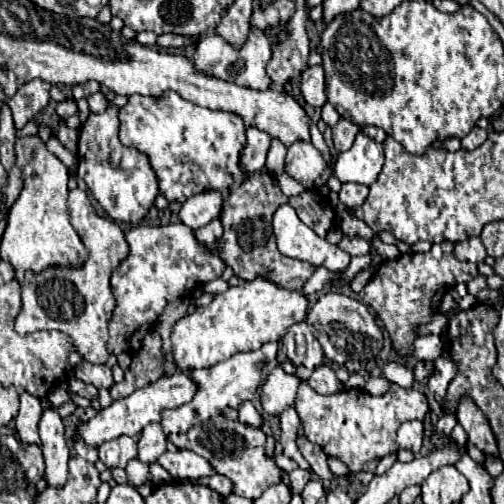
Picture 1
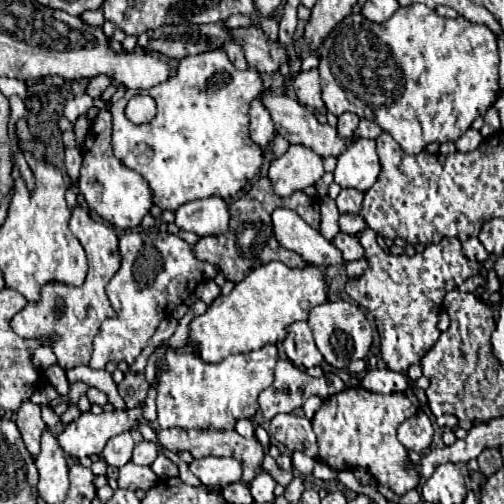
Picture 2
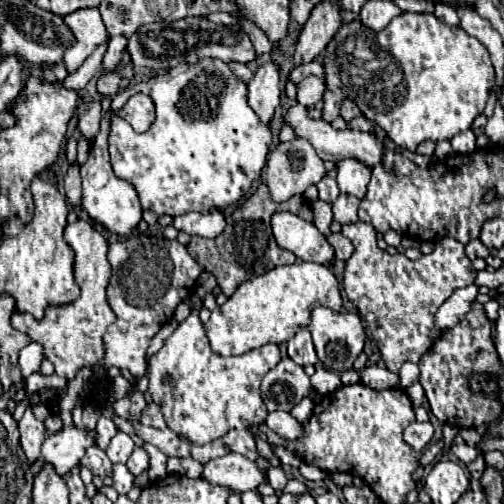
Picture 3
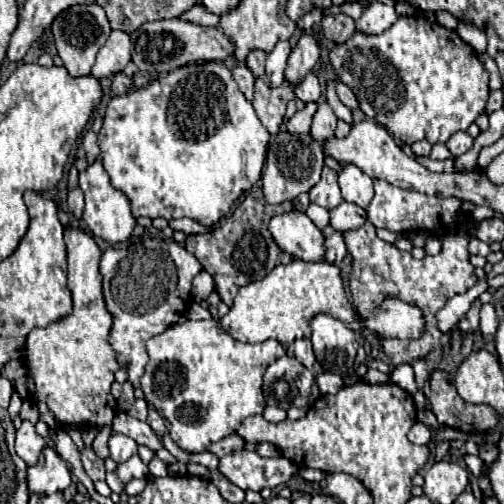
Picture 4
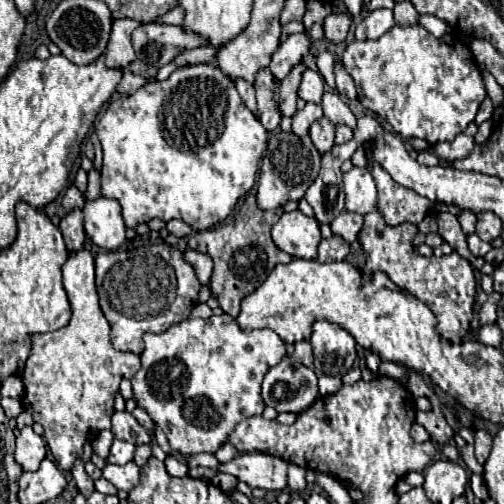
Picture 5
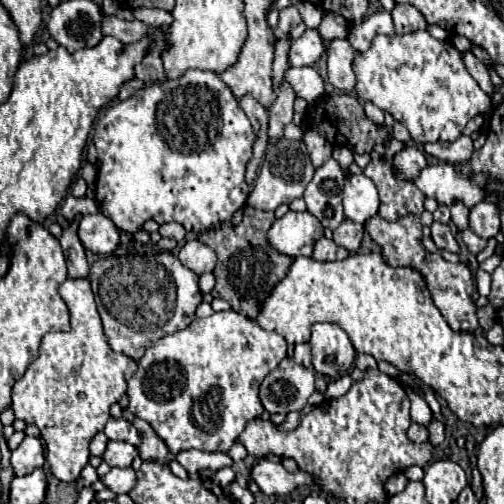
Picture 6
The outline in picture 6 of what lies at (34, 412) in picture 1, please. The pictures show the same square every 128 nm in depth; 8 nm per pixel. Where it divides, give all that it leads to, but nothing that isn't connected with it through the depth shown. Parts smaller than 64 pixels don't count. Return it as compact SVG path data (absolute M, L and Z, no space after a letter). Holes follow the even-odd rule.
M26 436L22 444L12 452L14 476L26 476L28 472L44 466L44 448L38 438Z

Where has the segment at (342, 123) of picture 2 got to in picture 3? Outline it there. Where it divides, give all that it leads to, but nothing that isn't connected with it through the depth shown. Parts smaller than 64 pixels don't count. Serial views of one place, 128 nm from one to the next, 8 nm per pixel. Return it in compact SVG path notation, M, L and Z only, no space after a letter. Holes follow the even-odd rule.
M344 98L344 100L342 100L342 108L340 108L340 116L342 116L344 120L350 120L350 118L354 118L354 116L360 116L360 108L358 108L350 98Z

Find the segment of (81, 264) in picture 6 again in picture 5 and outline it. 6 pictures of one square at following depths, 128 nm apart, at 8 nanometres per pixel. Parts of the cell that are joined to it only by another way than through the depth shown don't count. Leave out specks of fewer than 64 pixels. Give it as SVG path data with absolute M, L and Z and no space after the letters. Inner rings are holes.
M72 210L66 218L62 218L60 222L60 232L64 236L66 248L70 252L78 252L84 248L84 228L82 228L82 210Z

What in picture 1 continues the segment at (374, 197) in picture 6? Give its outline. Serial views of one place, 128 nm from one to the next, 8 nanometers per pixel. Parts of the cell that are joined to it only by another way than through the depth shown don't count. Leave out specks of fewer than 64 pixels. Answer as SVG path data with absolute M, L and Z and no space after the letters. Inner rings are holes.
M360 132L354 140L354 146L338 154L332 176L336 176L342 184L356 182L370 186L378 178L382 164L384 164L382 144L368 140L368 136Z

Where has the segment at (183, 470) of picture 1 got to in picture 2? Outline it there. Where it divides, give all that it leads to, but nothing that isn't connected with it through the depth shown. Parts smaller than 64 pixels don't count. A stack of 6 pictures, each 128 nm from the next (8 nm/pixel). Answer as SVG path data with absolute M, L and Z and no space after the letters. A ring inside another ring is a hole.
M158 456L154 462L152 462L152 466L150 466L152 470L154 470L154 474L158 476L158 478L170 478L170 476L178 476L178 466L174 464L174 462L170 462L166 456ZM202 458L190 464L190 470L206 486L228 486L242 482L242 464L236 458Z

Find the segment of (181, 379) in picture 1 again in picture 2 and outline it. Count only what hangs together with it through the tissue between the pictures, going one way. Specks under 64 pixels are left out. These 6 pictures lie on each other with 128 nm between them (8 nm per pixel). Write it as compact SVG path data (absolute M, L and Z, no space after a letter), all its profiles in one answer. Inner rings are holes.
M142 406L132 410L114 410L114 412L102 412L92 414L86 412L78 420L72 420L62 434L58 434L58 444L64 452L64 456L82 458L100 454L104 444L126 430L132 430L138 422L146 422L142 418Z

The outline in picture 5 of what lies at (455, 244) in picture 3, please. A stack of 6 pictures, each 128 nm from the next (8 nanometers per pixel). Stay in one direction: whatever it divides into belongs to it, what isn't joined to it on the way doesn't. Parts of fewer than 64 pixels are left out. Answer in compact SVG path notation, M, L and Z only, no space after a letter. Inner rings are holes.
M370 212L364 216L364 228L358 236L364 252L366 252L366 266L364 272L372 274L376 270L386 272L394 284L410 294L414 294L418 300L428 304L432 312L438 318L438 332L442 338L458 344L470 330L472 322L472 306L476 298L476 277L472 265L456 252L450 256L432 256L424 258L416 252L412 246L412 240L416 236L418 228L416 224L398 224L390 226L384 222L380 212Z

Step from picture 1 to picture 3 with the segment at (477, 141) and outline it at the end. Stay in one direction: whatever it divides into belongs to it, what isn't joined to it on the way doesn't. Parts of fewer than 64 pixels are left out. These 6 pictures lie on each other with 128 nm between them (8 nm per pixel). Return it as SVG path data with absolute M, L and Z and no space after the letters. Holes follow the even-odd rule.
M466 130L466 132L460 132L456 134L452 140L450 140L454 152L458 154L472 154L476 150L476 136L472 130Z

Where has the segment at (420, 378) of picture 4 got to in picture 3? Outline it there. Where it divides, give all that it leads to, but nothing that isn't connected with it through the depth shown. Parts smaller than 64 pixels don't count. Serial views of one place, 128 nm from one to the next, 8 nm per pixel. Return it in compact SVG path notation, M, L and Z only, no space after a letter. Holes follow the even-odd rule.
M470 284L466 288L458 288L452 292L452 296L438 308L436 312L436 336L442 338L446 330L450 330L454 324L458 324L466 312L470 310L472 302L476 300L476 294L478 294L478 286L476 284Z

